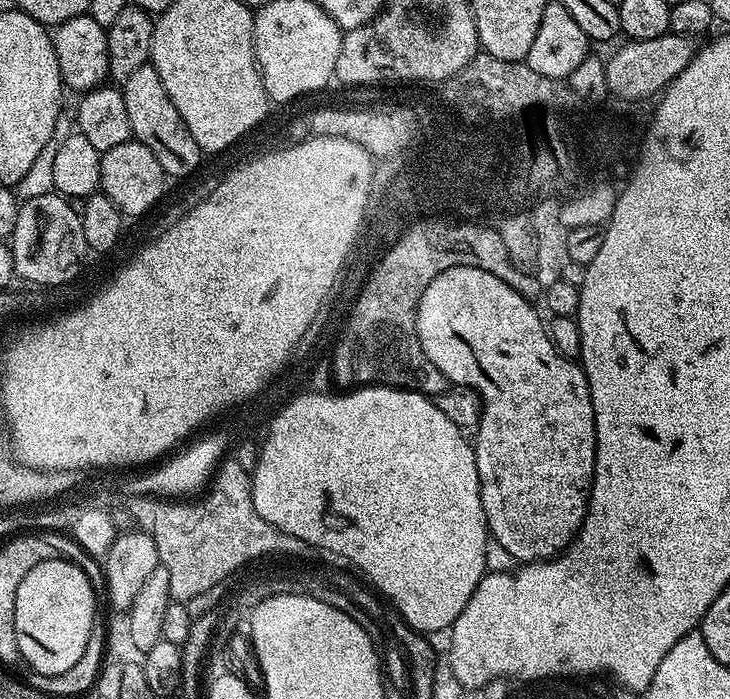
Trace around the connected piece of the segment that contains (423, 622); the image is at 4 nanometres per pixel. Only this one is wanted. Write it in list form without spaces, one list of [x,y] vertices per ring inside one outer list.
[[[387,387],[383,391],[359,391],[356,396],[344,396],[344,400],[304,396],[304,400],[296,400],[296,404],[276,420],[272,440],[268,440],[268,448],[264,448],[264,455],[258,458],[256,469],[250,473],[254,510],[258,510],[270,526],[278,526],[278,530],[306,542],[314,550],[334,550],[341,561],[349,560],[354,567],[361,568],[368,575],[367,583],[400,611],[399,619],[415,632],[431,634],[451,628],[458,614],[466,610],[466,602],[470,602],[478,582],[486,574],[486,544],[490,539],[486,514],[482,510],[476,450],[469,437],[467,440],[464,436],[467,436],[465,429],[442,414],[432,398],[418,391]]]

